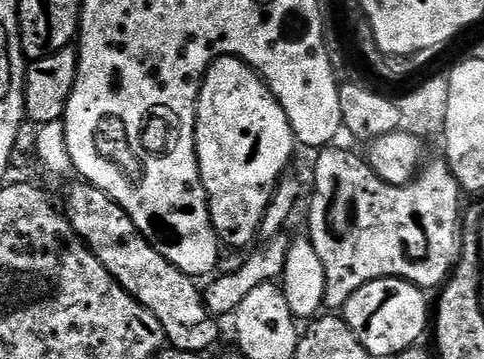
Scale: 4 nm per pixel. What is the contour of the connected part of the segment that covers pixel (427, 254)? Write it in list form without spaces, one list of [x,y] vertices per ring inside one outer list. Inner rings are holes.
[[[332,146],[324,148],[318,153],[319,156],[315,160],[315,189],[310,189],[309,200],[311,196],[311,205],[307,208],[307,228],[309,239],[313,247],[317,250],[317,254],[321,257],[321,262],[325,266],[325,298],[324,305],[331,310],[342,310],[349,302],[349,298],[353,298],[353,294],[357,290],[361,290],[361,286],[365,286],[369,282],[377,282],[392,276],[398,280],[407,280],[410,284],[415,284],[417,287],[424,290],[438,289],[440,285],[446,281],[447,277],[451,275],[455,261],[459,258],[459,246],[461,243],[461,204],[459,208],[459,196],[461,197],[461,189],[457,178],[451,173],[451,168],[447,164],[446,159],[439,158],[426,165],[420,171],[419,175],[409,184],[402,184],[401,186],[393,186],[389,182],[382,180],[367,163],[366,159],[354,156],[351,152],[346,152],[340,146]]]

